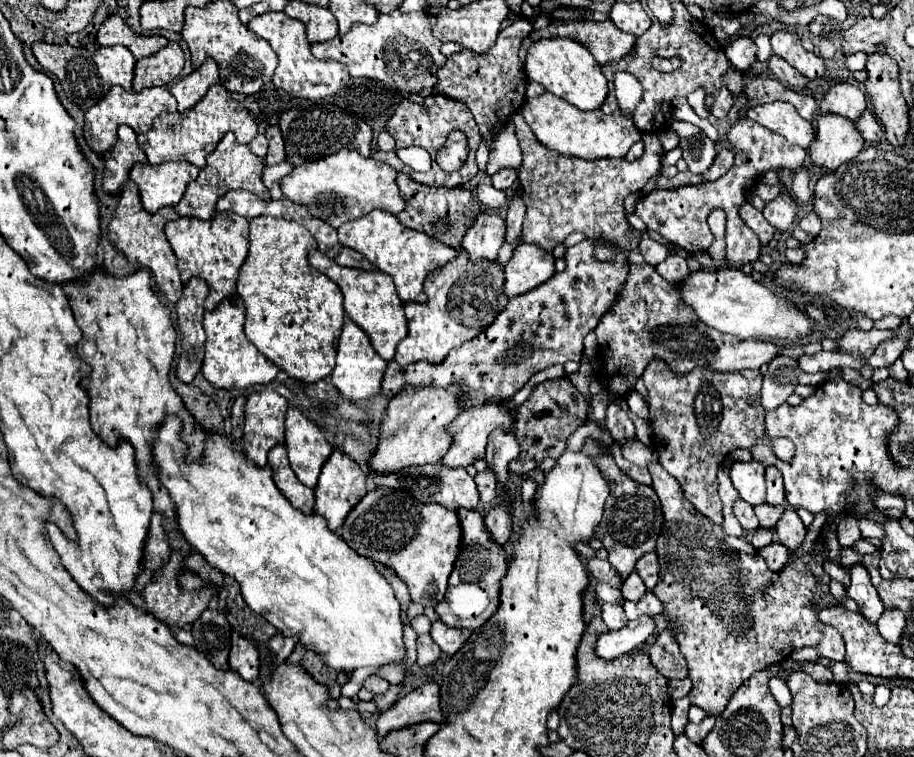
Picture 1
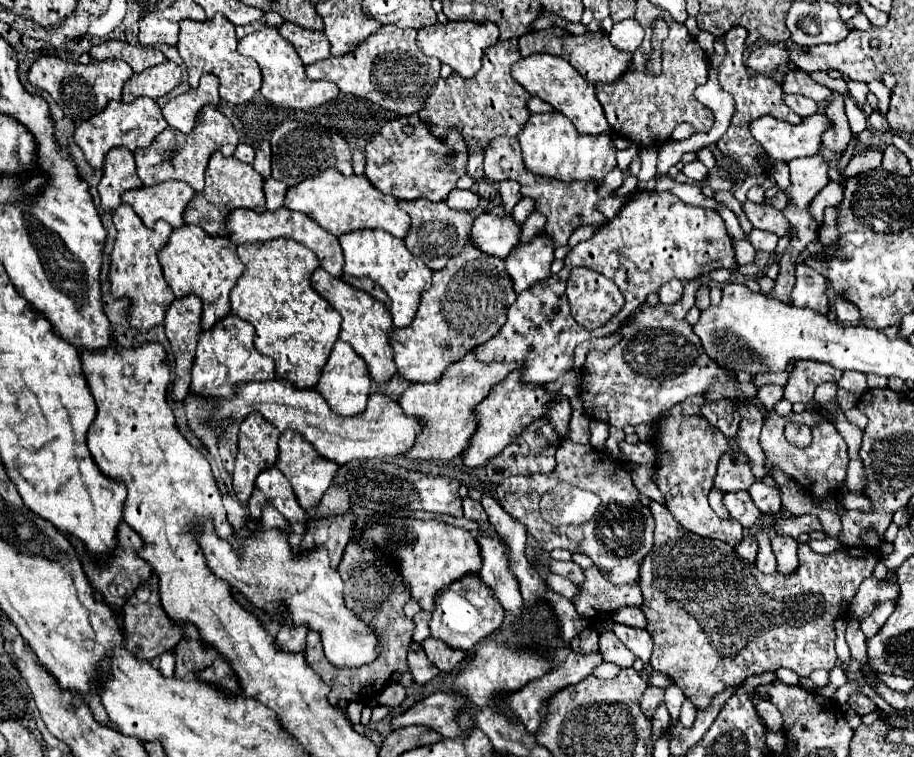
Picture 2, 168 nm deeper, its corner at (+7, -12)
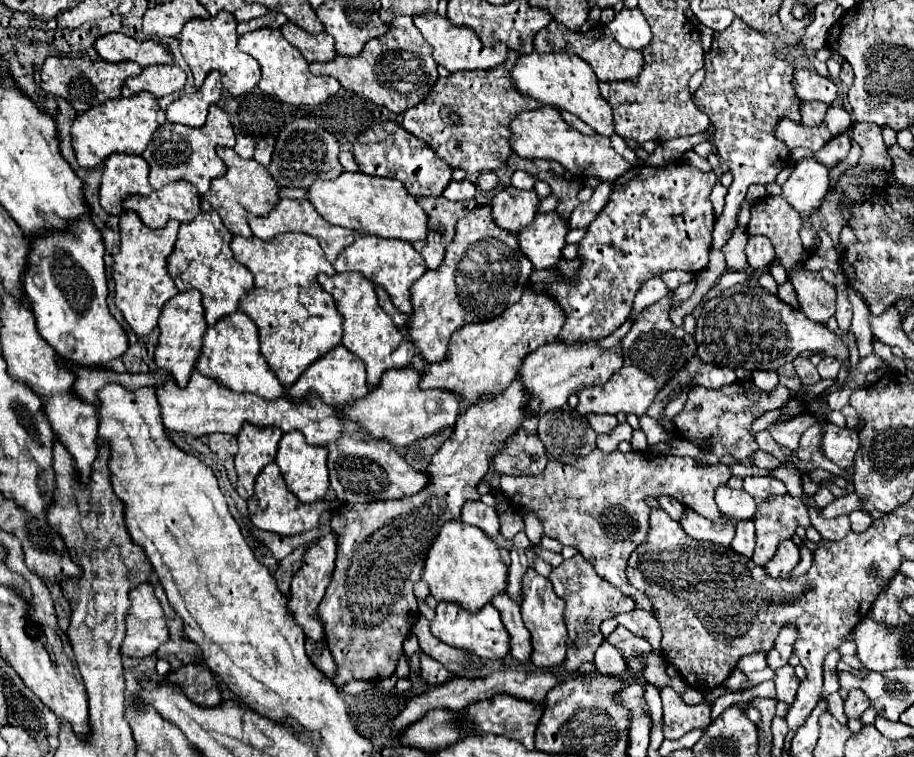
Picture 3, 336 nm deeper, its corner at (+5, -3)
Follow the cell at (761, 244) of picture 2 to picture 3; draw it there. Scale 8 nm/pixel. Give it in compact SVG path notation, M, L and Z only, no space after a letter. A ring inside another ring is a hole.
M751 237L749 239L749 243L747 243L747 263L749 263L751 269L755 269L755 271L767 269L771 265L773 257L775 257L775 253L773 253L769 239L763 239L763 237Z

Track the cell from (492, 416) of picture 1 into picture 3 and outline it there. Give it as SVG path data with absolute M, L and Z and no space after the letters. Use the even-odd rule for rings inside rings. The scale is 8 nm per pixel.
M559 341L535 349L531 355L527 355L517 375L523 387L531 393L531 403L527 405L529 415L541 415L563 407L569 395L579 393L585 387L607 383L609 377L621 369L621 365L623 365L621 343L617 343L611 349L603 349L599 341L579 341L579 343Z

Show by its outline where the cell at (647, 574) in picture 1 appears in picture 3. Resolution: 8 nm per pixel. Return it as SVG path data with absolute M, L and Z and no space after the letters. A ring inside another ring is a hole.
M579 553L567 561L563 561L559 567L555 567L549 575L549 581L553 583L555 593L565 601L565 625L567 625L567 659L563 663L563 673L575 673L577 667L585 661L593 661L593 655L597 647L605 641L599 625L605 619L613 619L619 613L629 613L635 609L635 603L631 597L623 595L619 589L611 587L605 579L595 575L595 569L591 563L587 563Z

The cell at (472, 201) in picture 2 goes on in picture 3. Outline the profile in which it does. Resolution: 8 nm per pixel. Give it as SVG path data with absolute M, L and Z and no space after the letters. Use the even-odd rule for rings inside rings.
M467 179L463 181L451 181L447 185L447 189L443 191L443 197L447 197L449 201L465 201L465 199L473 199L475 197L475 185Z

